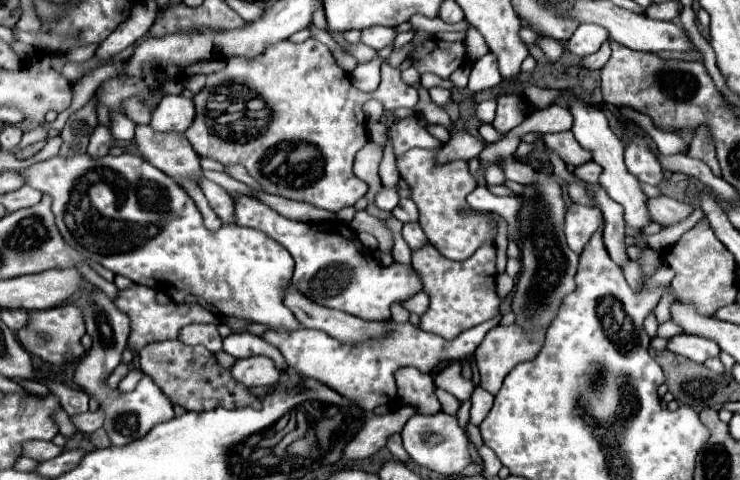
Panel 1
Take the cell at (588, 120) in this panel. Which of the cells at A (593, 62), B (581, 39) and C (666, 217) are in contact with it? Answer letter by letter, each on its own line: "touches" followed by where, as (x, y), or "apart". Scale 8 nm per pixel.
A: apart
B: apart
C: touches (647, 209)

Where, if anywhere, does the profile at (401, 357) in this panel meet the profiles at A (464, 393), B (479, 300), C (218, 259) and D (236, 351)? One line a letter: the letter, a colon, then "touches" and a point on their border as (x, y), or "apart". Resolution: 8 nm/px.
A: touches (442, 360)
B: touches (459, 333)
C: touches (286, 330)
D: touches (276, 348)

